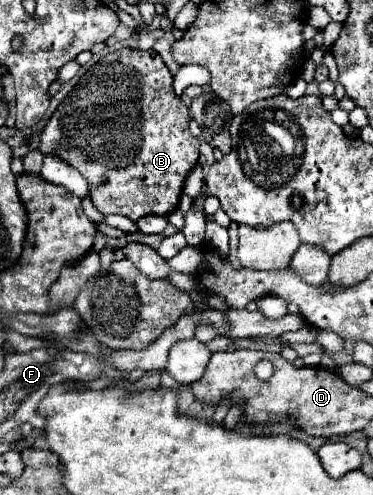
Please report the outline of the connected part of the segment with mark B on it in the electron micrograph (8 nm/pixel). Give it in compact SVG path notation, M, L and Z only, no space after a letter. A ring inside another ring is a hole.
M119 49L113 53L107 53L101 57L99 63L95 63L81 79L79 83L73 87L73 91L59 103L57 111L53 113L53 117L49 119L47 127L41 133L41 145L39 151L43 155L57 155L59 159L63 159L65 163L69 163L71 167L75 167L81 175L85 175L91 183L91 201L93 205L103 213L119 213L129 217L131 221L137 221L145 215L169 215L171 211L177 209L179 205L179 197L183 195L183 183L185 177L189 175L189 171L195 167L197 159L199 159L199 139L189 131L189 109L183 105L183 101L175 95L173 91L173 77L167 69L167 65L163 63L163 59L159 57L157 51L137 51L137 49Z

